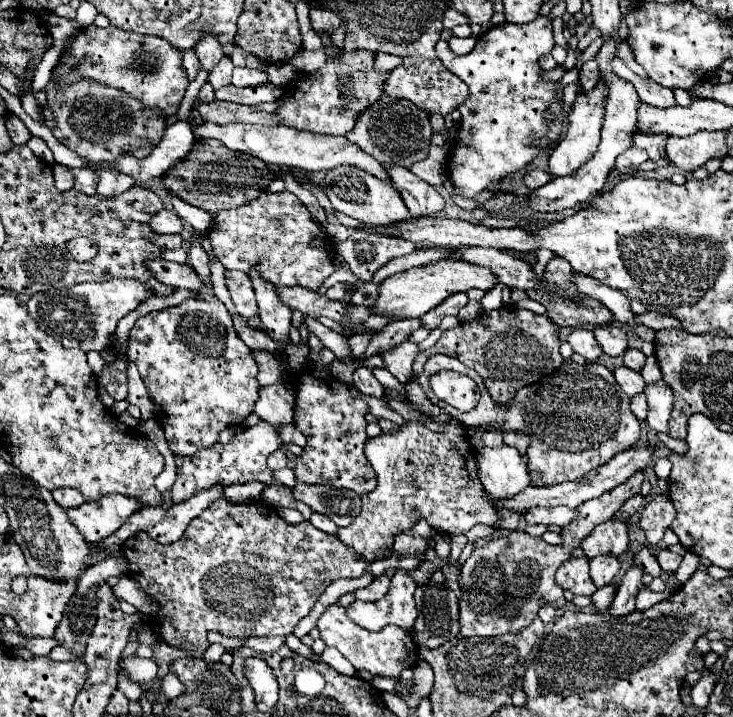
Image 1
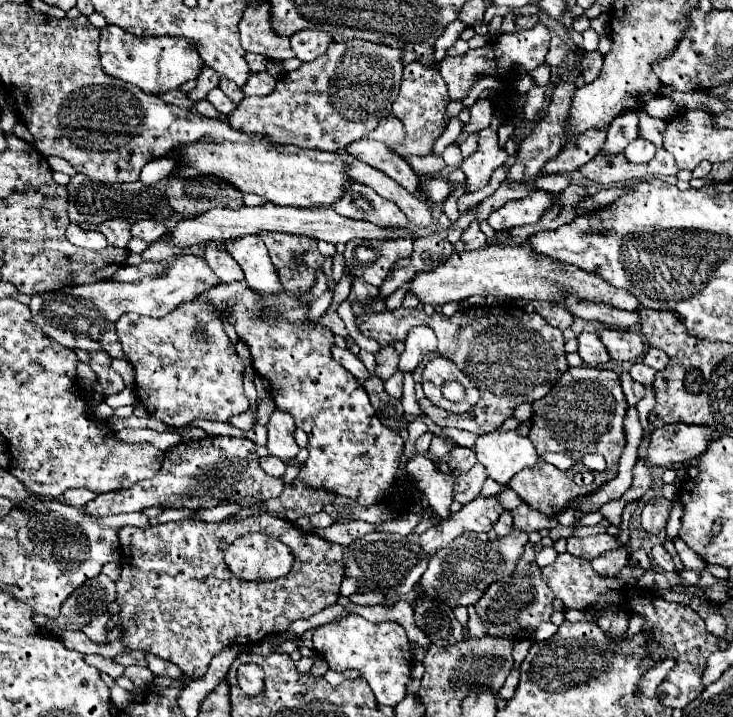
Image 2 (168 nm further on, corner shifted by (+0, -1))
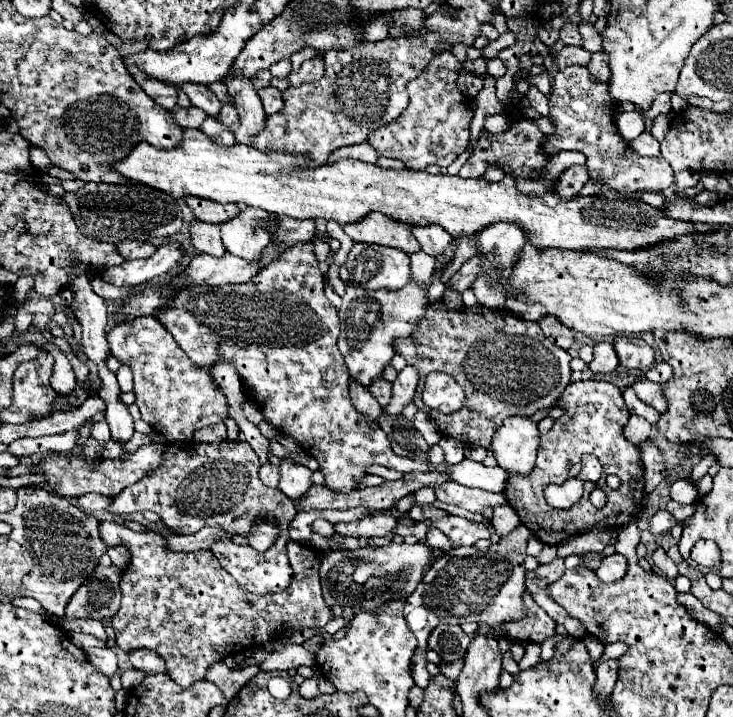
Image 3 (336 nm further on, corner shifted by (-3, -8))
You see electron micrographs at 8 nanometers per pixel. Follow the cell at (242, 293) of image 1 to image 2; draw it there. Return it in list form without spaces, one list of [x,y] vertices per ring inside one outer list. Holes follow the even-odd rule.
[[[210,243],[206,245],[204,259],[212,267],[212,271],[220,277],[222,283],[232,283],[232,281],[242,281],[244,279],[244,271],[232,259],[232,255],[230,253],[224,253],[222,249],[218,249],[218,247],[210,245]]]

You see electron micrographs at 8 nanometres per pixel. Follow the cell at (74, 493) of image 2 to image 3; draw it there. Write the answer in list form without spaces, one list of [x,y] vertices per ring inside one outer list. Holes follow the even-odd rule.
[[[85,494],[79,498],[79,506],[85,512],[101,512],[111,504],[111,498],[101,496],[101,494]]]

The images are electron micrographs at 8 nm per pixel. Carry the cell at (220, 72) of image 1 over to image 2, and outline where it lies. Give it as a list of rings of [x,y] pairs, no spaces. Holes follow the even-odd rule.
[[[222,77],[218,87],[220,87],[232,101],[236,101],[236,103],[240,103],[240,101],[244,99],[244,93],[240,91],[240,87],[238,87],[234,81],[228,81],[228,77]]]

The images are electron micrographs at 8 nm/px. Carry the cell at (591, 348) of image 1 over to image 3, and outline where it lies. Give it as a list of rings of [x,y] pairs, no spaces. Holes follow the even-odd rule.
[[[597,342],[595,344],[595,358],[593,362],[589,364],[589,368],[593,372],[613,372],[617,368],[619,360],[617,360],[617,354],[615,354],[615,348],[611,342]]]

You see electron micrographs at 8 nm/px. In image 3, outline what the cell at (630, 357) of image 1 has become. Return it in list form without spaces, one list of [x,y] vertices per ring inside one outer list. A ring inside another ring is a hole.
[[[643,380],[643,382],[635,382],[633,390],[635,390],[635,394],[637,394],[637,398],[641,402],[645,402],[651,408],[655,408],[659,414],[667,412],[667,398],[661,392],[661,384]]]

